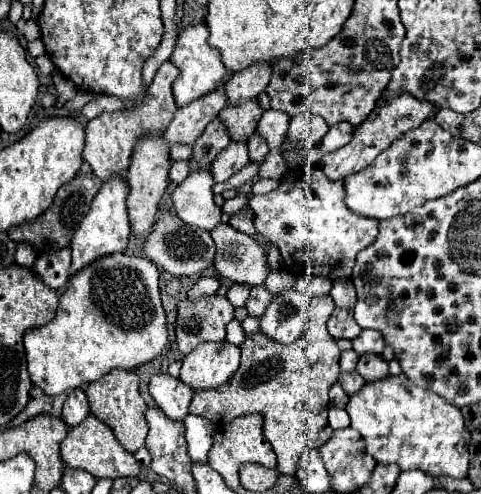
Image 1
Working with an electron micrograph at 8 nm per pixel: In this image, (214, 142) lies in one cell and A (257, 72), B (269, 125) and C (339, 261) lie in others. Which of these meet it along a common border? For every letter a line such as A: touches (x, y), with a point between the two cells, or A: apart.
A: apart
B: apart
C: apart

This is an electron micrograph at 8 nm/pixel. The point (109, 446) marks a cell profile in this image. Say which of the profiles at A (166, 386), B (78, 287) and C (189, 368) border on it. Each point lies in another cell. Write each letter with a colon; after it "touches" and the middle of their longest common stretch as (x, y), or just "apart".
A: apart
B: apart
C: apart

